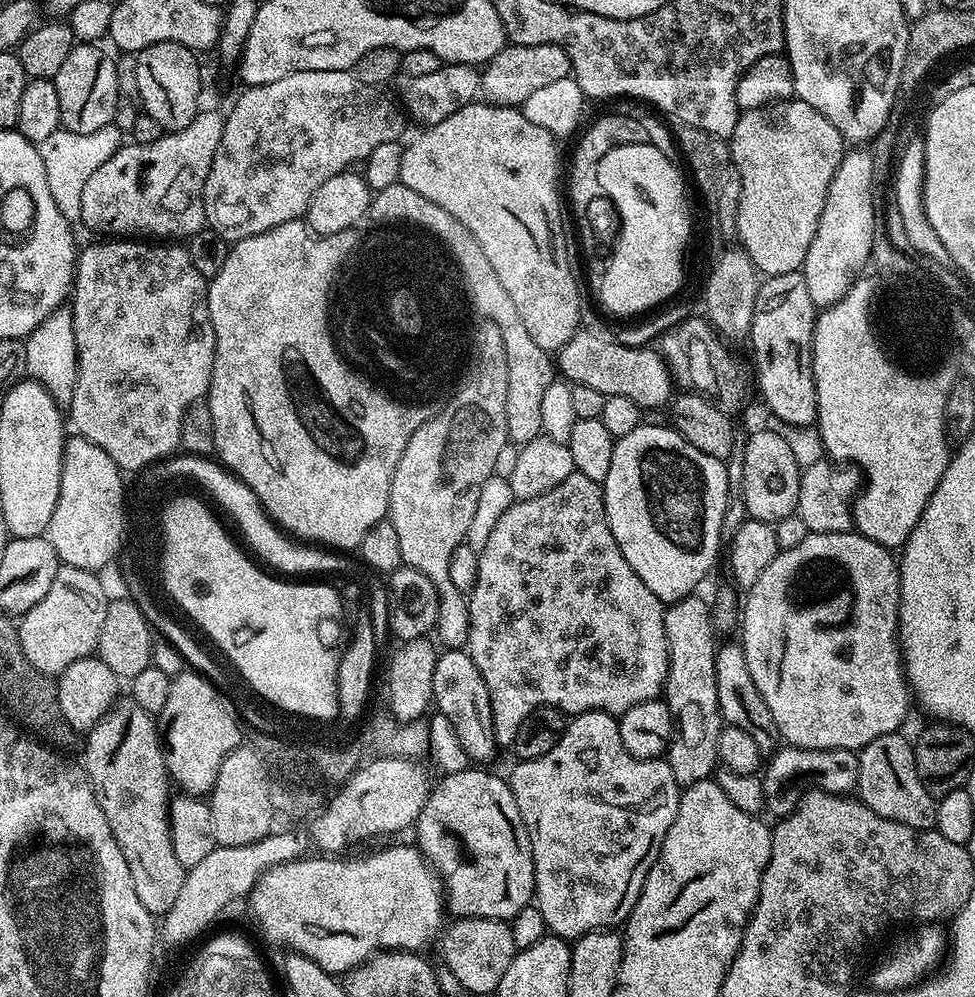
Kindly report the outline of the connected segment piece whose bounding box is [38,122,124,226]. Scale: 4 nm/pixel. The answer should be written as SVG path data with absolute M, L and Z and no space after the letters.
M113 122L94 130L93 134L74 134L73 131L61 128L38 145L42 162L45 163L50 194L53 195L62 218L68 220L72 226L79 225L82 218L81 194L87 179L123 145L124 138L117 126L118 124Z

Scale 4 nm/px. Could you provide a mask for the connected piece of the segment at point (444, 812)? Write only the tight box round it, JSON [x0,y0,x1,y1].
[414,766,536,920]

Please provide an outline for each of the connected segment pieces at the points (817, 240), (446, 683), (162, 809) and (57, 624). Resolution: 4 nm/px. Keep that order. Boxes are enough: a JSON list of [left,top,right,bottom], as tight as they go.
[[802,151,878,310],[433,648,498,762],[82,698,186,917],[18,564,110,678]]

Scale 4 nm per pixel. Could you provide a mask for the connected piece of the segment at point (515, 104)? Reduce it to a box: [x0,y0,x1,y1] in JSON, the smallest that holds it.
[479,44,572,108]

